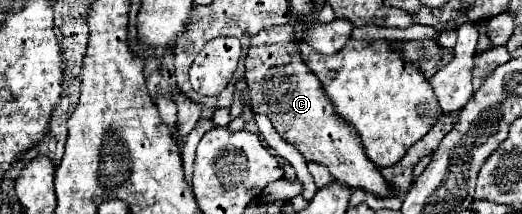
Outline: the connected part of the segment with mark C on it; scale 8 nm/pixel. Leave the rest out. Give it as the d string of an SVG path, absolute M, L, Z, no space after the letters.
M291 25L261 31L251 39L245 59L245 79L251 89L253 111L267 113L277 133L287 143L291 143L307 161L325 165L341 185L359 187L377 197L389 197L391 185L383 179L379 167L363 155L363 145L359 143L355 129L335 113L319 79L303 63L295 39L295 29Z

